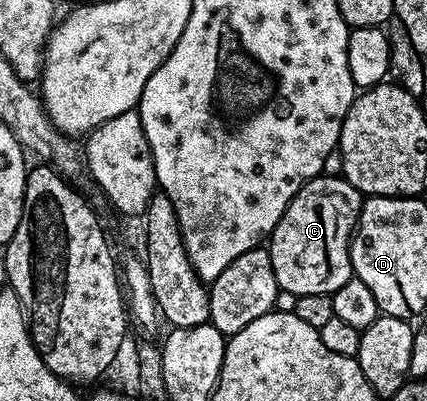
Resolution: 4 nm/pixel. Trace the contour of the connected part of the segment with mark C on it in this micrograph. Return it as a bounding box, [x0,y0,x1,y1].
[266,176,362,296]

